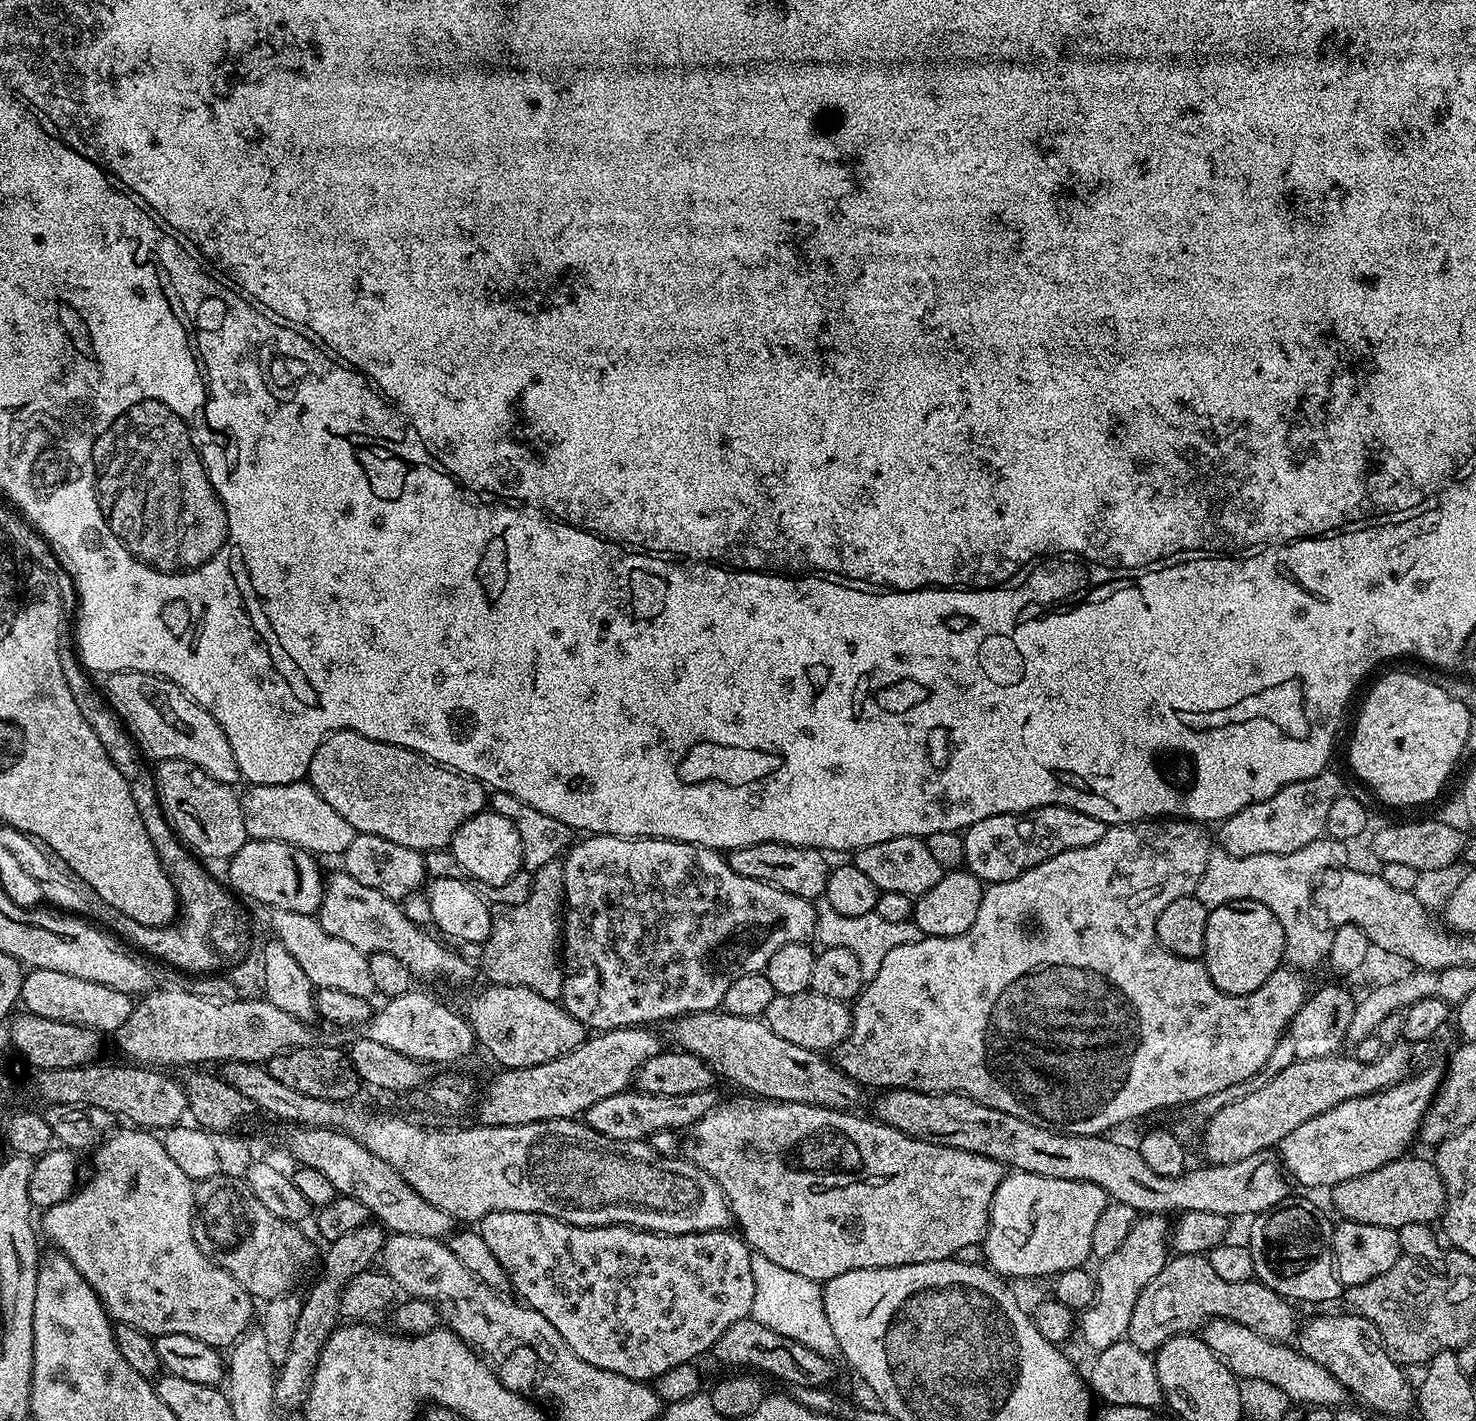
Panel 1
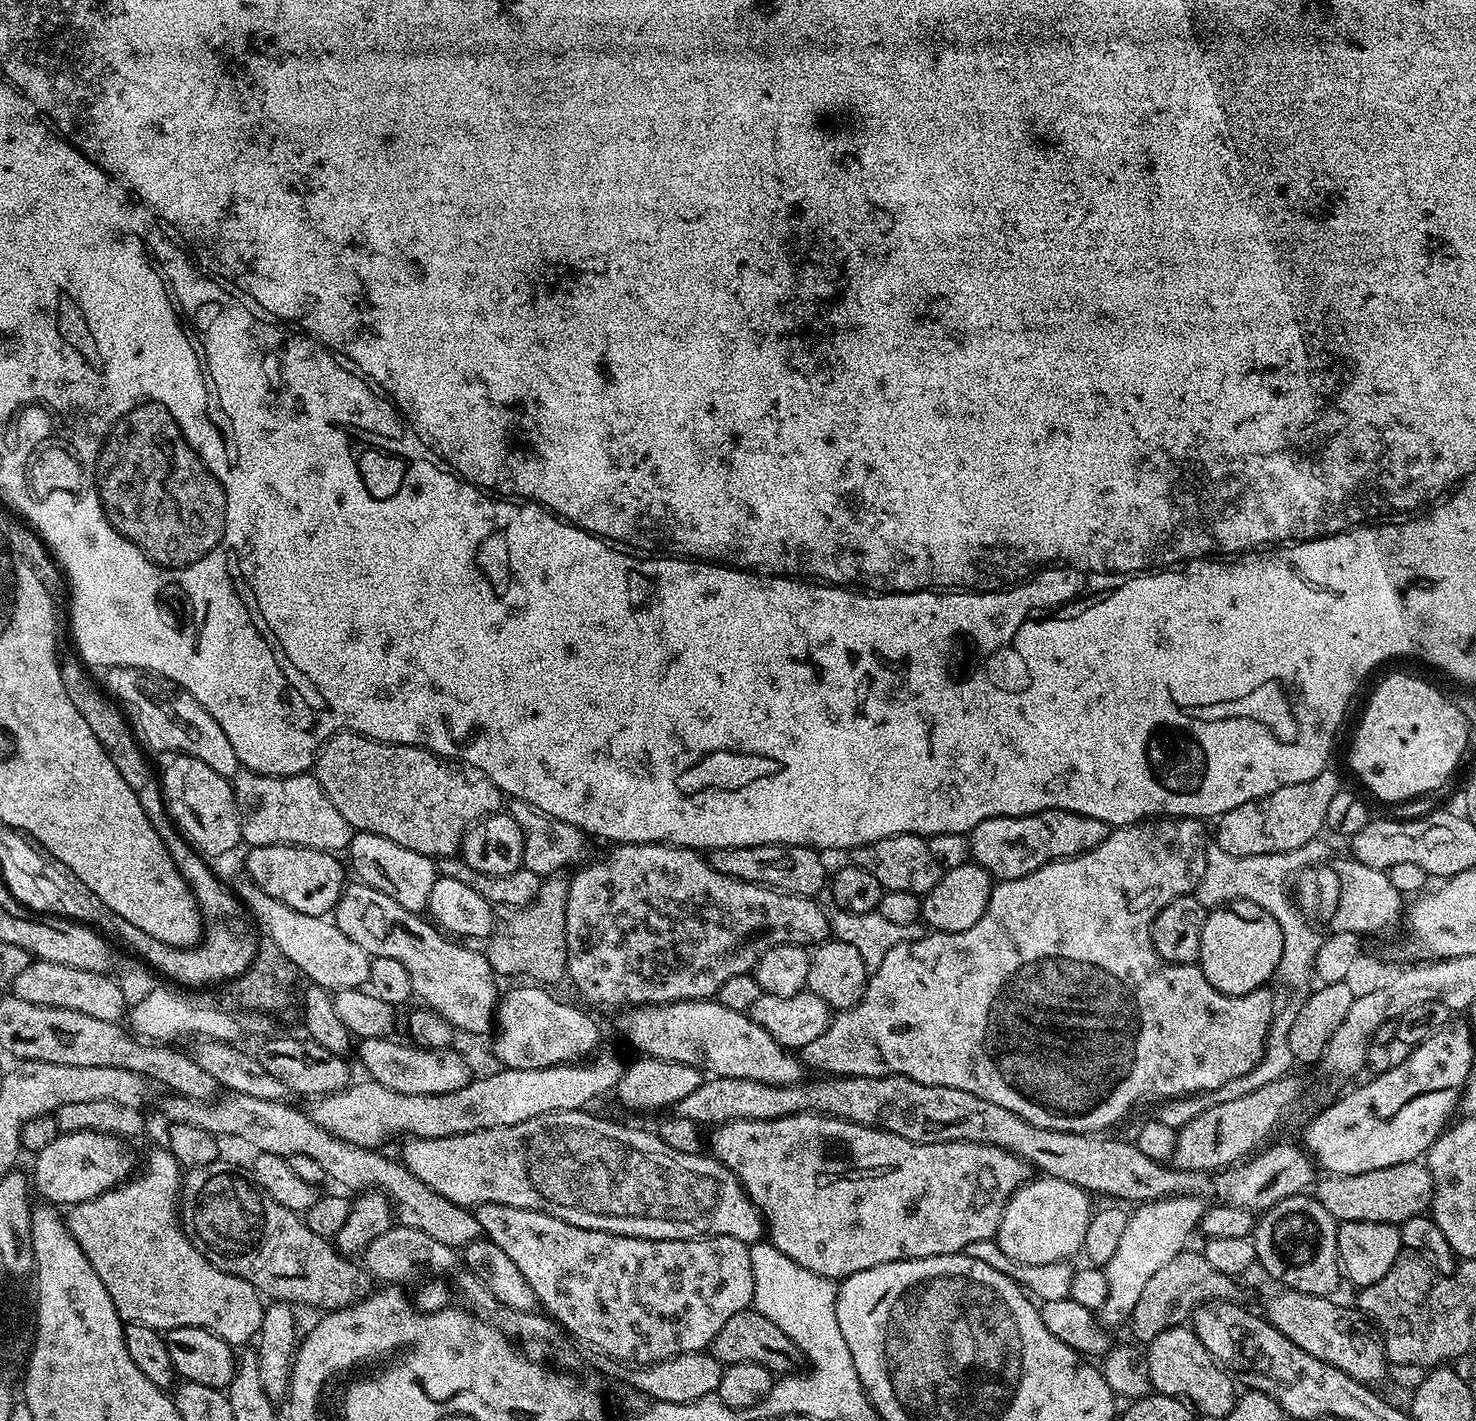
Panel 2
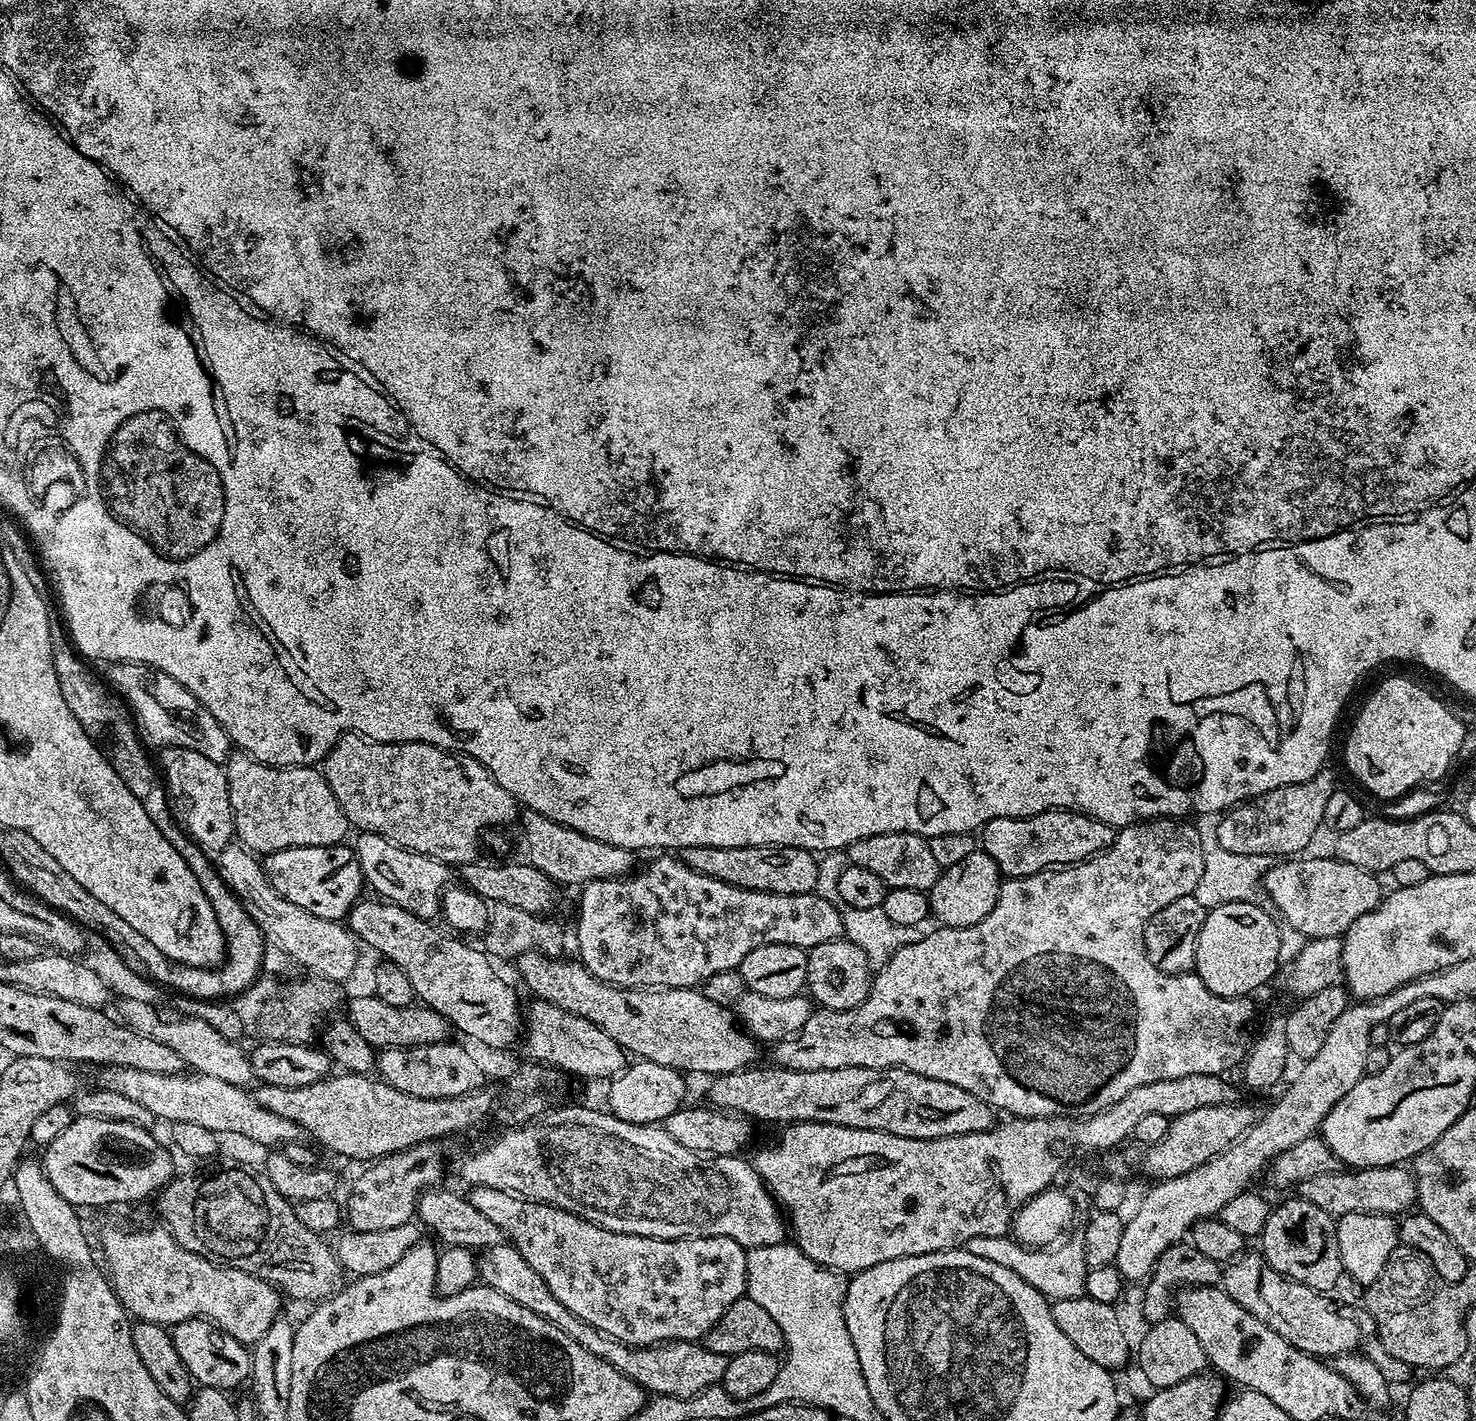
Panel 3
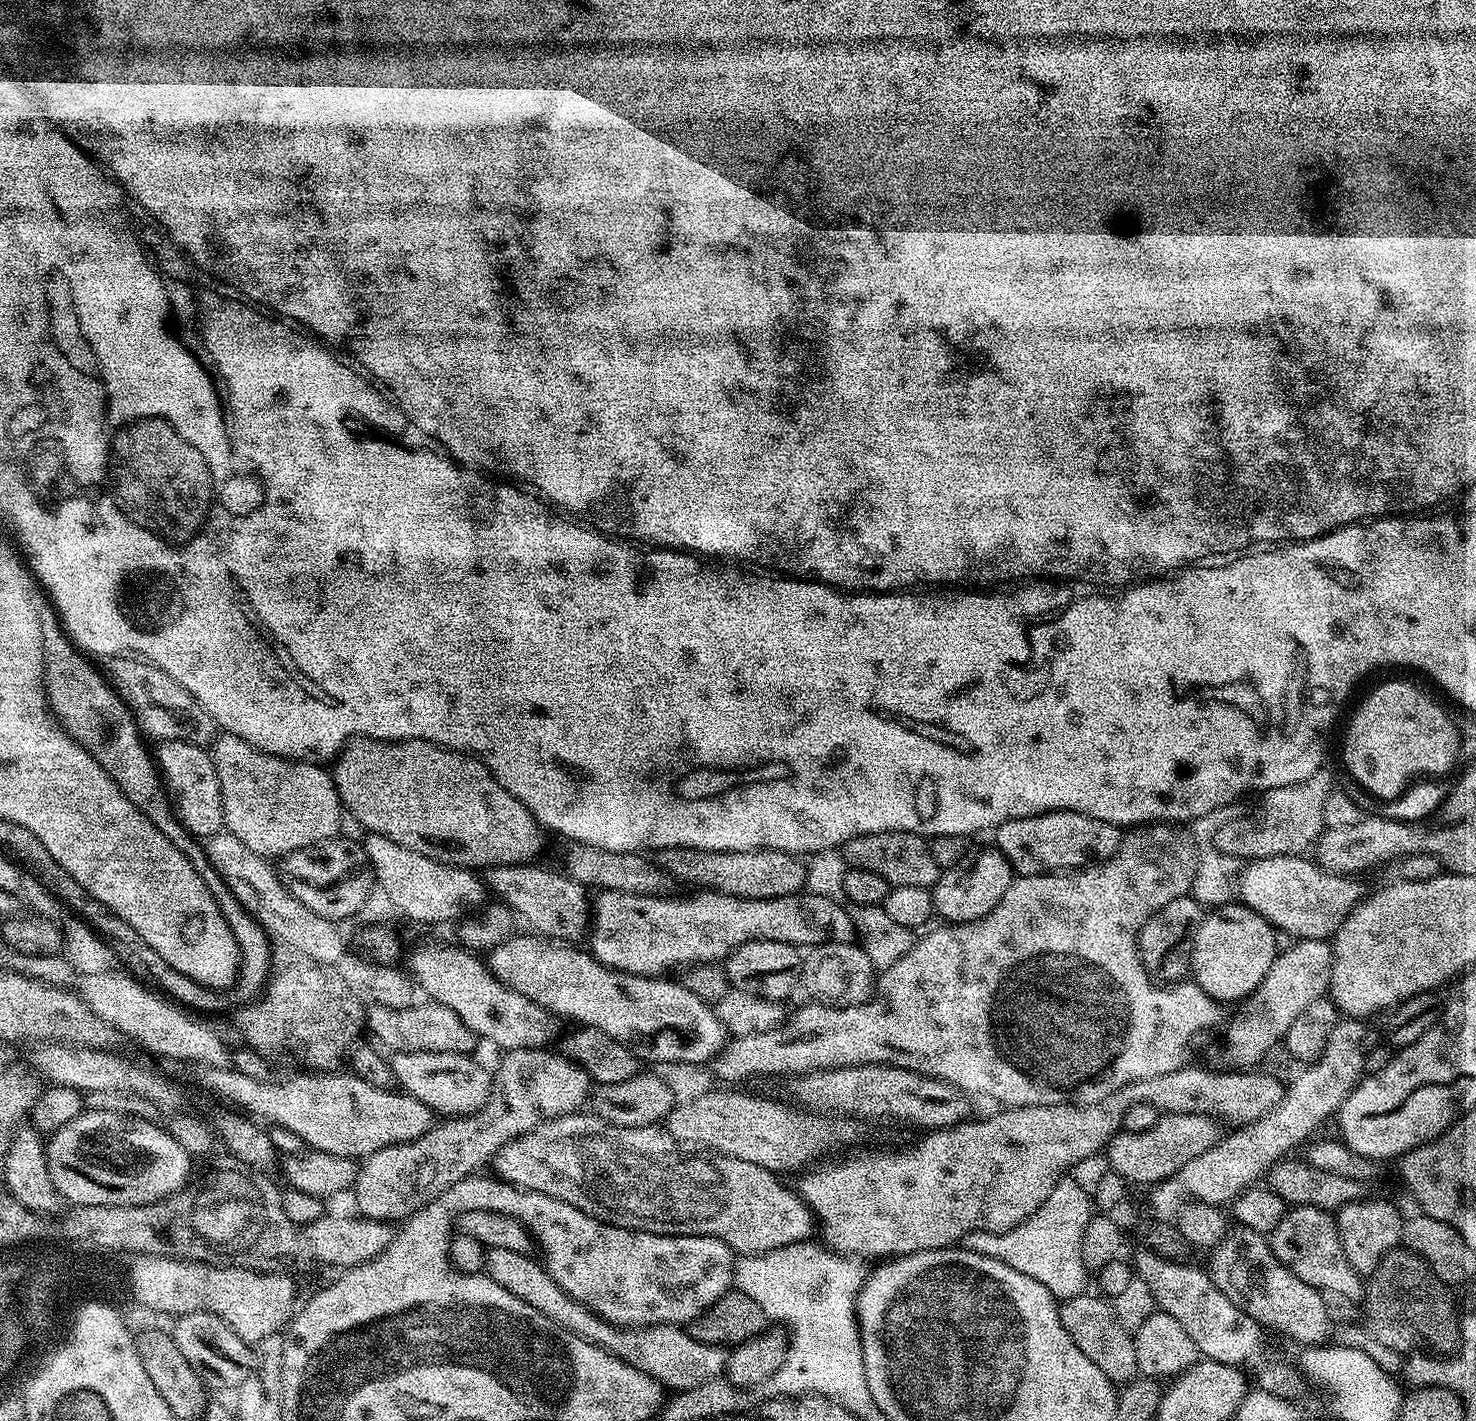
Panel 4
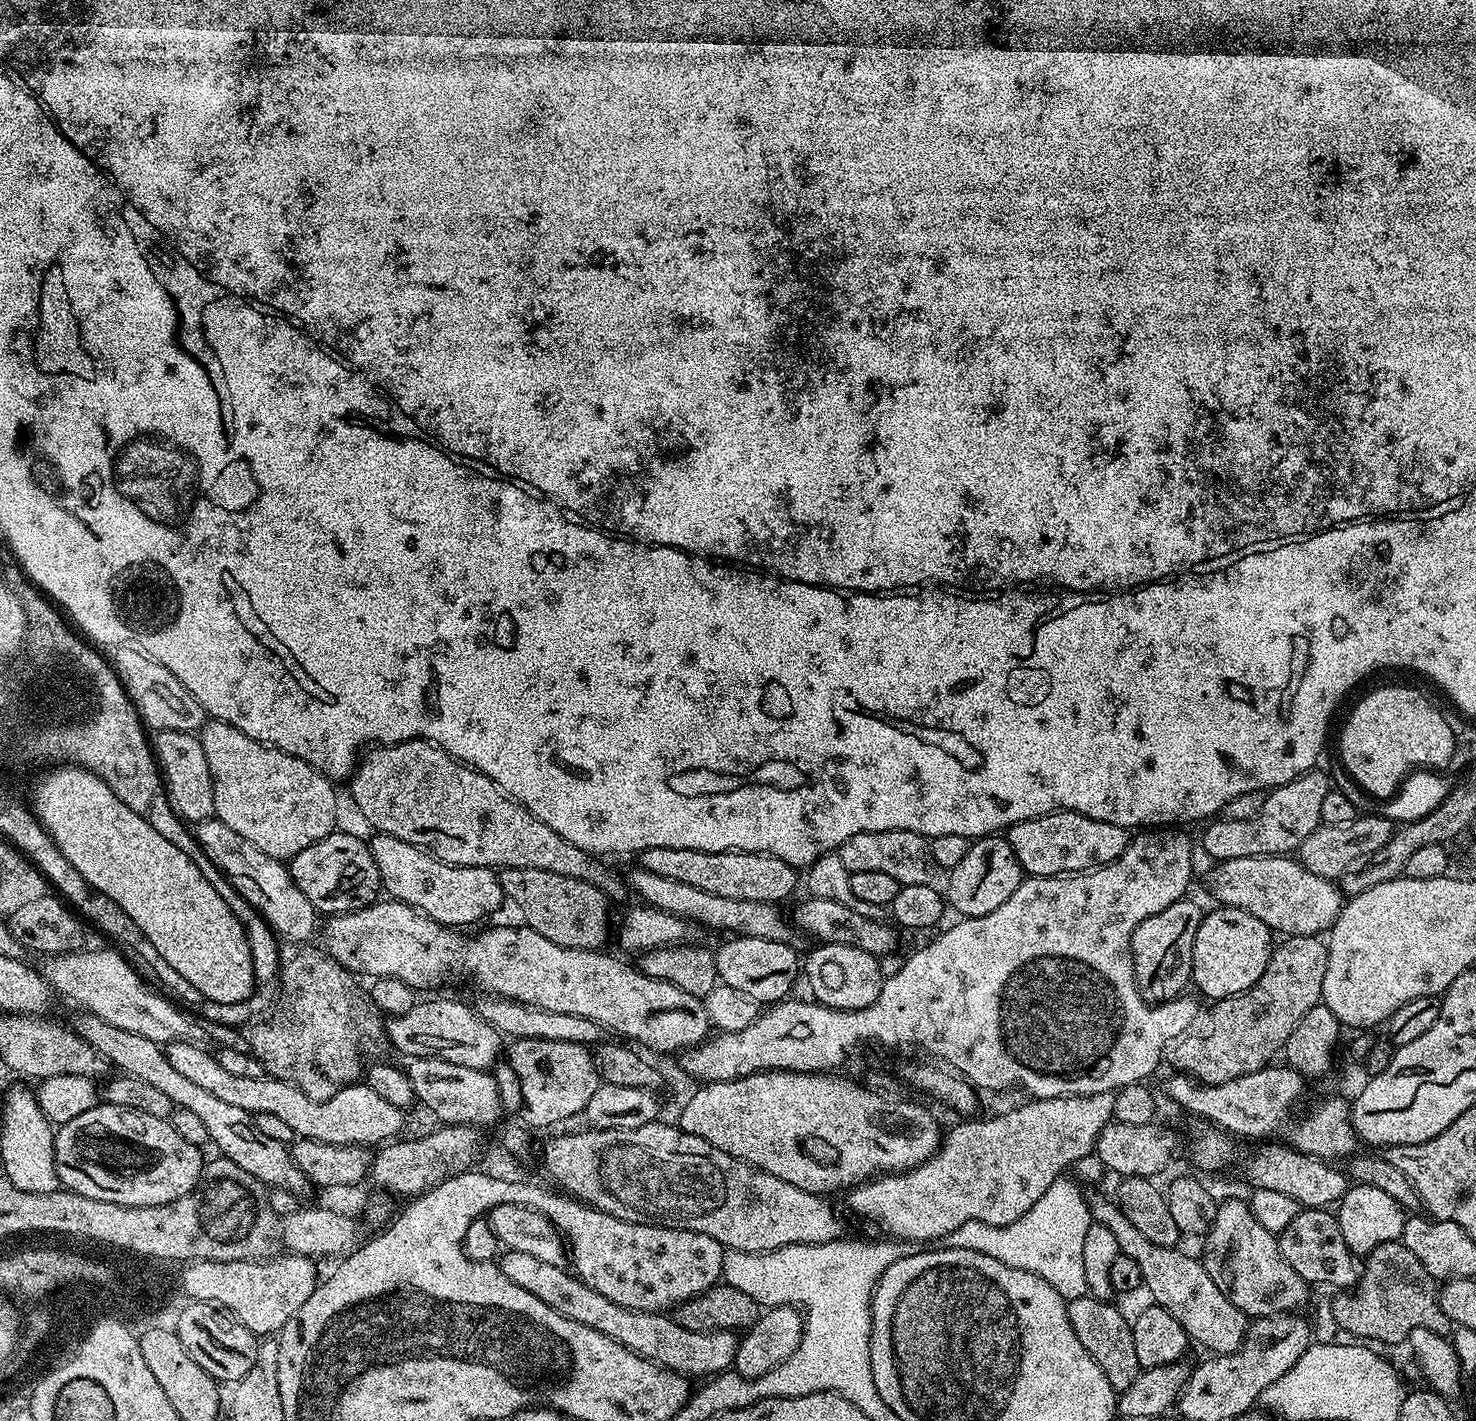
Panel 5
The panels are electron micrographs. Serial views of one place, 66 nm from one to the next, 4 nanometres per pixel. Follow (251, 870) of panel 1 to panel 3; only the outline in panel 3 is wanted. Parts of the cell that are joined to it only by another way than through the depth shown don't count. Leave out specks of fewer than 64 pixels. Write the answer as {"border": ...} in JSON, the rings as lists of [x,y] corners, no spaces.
{"border":[[[347,843],[278,850],[267,853],[262,863],[270,886],[274,886],[274,890],[278,890],[286,902],[294,902],[294,906],[302,906],[302,910],[318,918],[343,921],[353,904],[361,899],[363,892],[360,891],[366,888],[355,847]]]}

